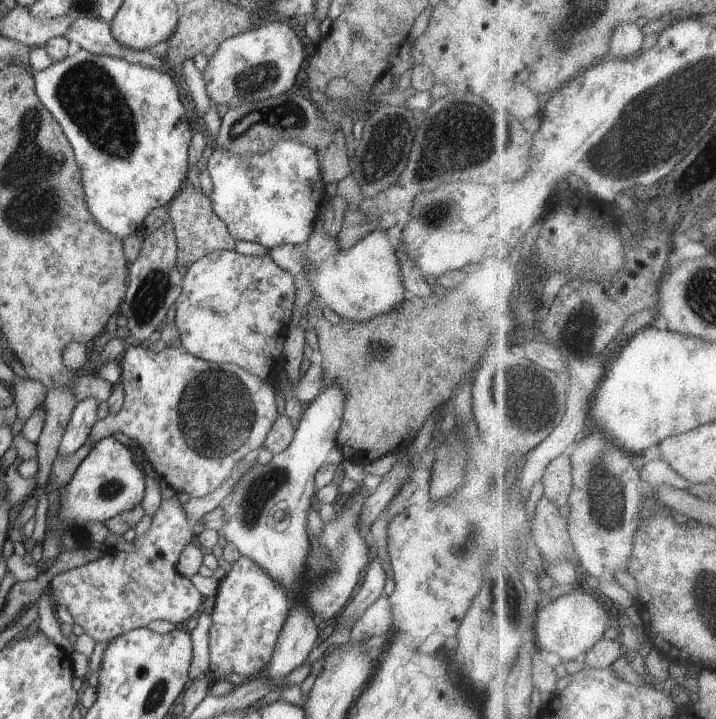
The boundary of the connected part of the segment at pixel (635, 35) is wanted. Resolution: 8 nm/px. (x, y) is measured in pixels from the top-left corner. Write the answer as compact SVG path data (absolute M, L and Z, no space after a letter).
M623 22L616 27L610 57L628 59L642 52L644 48L644 30L642 23Z

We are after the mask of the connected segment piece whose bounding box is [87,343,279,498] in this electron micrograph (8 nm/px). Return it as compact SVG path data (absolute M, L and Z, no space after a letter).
M129 344L124 351L124 356L120 362L122 376L120 377L121 385L123 386L125 397L123 402L123 409L118 411L116 416L108 415L106 418L99 419L92 427L92 432L88 435L87 440L97 443L108 435L126 436L129 440L136 440L149 458L152 466L160 475L160 481L165 482L177 493L186 493L191 498L202 498L202 496L210 495L216 491L235 470L240 460L255 448L263 444L272 428L274 422L279 417L276 411L276 391L272 382L269 380L261 379L259 376L253 375L245 368L233 364L218 364L206 362L205 360L192 356L188 351L184 351L181 347L166 347L162 351L156 353L143 344Z

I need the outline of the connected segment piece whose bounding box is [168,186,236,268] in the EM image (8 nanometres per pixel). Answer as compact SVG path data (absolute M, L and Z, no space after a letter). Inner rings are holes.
M193 186L183 188L170 202L168 210L177 238L177 265L187 268L198 259L214 251L231 251L235 247L235 238L228 227L212 208L212 201L202 191L197 192Z

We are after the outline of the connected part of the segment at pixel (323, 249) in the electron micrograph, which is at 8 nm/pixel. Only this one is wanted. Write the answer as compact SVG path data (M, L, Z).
M378 227L352 248L340 249L336 238L314 228L304 245L307 277L320 303L339 317L359 323L389 313L404 301L403 275L391 241L388 230Z

